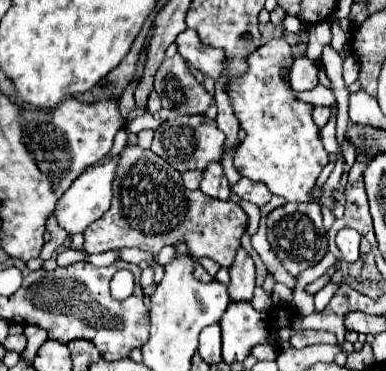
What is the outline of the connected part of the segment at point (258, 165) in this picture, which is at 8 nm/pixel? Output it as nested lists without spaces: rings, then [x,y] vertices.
[[[272,39],[266,45],[262,45],[260,49],[256,49],[252,55],[248,55],[248,73],[244,73],[240,77],[228,77],[228,93],[232,99],[234,113],[246,131],[246,139],[240,143],[240,147],[234,155],[234,167],[238,169],[238,173],[242,177],[266,183],[274,195],[284,197],[286,201],[312,203],[314,201],[312,189],[314,189],[314,183],[316,183],[320,171],[328,165],[328,153],[322,147],[320,127],[312,119],[314,107],[300,101],[294,95],[294,91],[290,89],[290,85],[286,83],[286,79],[282,77],[284,67],[288,69],[292,61],[294,61],[292,47],[284,39]]]

